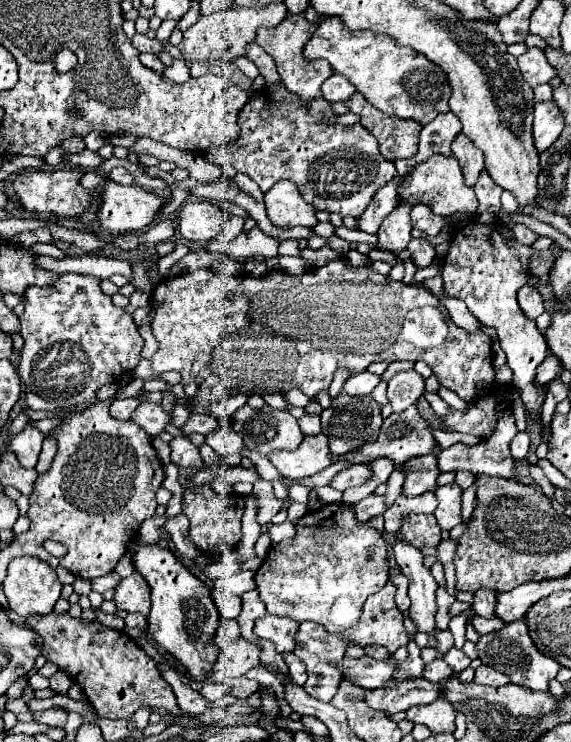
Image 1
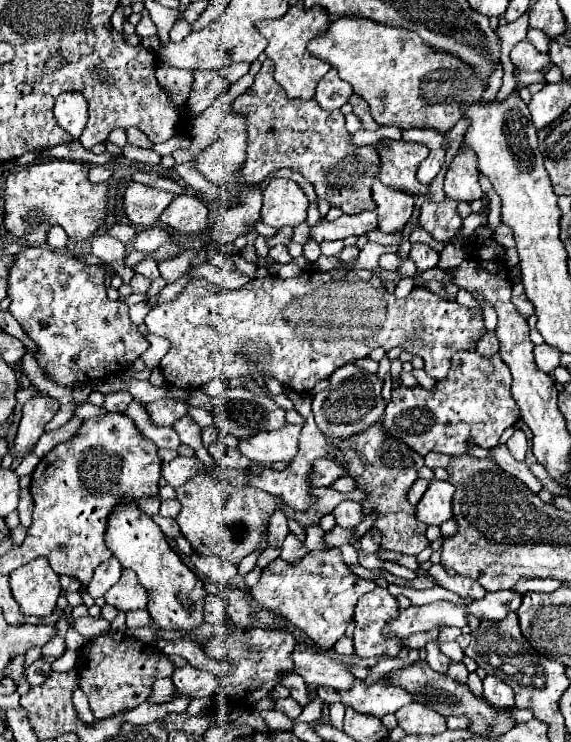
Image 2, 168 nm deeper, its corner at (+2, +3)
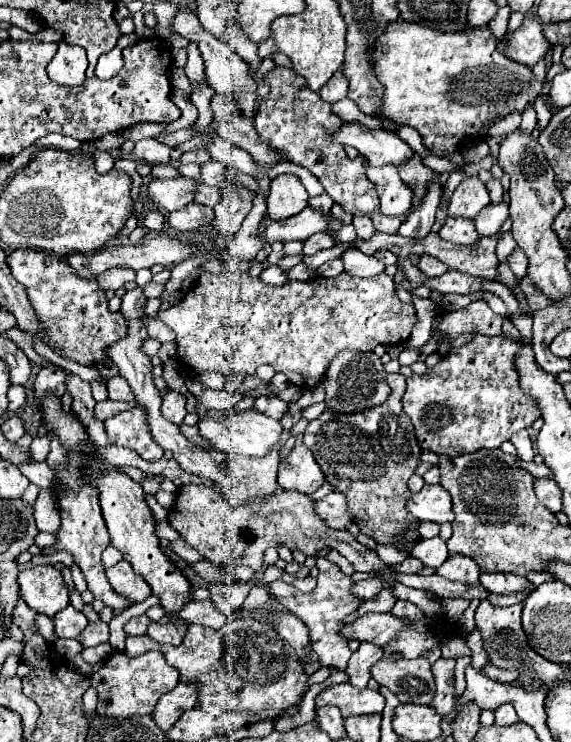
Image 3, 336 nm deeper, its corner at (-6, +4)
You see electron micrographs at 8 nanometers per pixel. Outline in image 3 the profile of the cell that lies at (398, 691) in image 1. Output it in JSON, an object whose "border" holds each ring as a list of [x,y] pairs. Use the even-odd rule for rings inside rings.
{"border":[[[348,683],[330,685],[316,697],[316,707],[324,705],[336,705],[342,713],[342,717],[350,715],[370,715],[370,713],[382,713],[384,709],[384,697],[374,689],[360,689]]]}

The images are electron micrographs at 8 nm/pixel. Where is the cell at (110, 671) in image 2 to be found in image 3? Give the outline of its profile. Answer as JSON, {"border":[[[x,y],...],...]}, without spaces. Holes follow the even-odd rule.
{"border":[[[112,651],[102,667],[92,675],[90,683],[98,691],[98,715],[100,717],[142,717],[152,713],[156,701],[172,691],[180,681],[180,673],[166,663],[160,651],[146,651],[130,657],[124,651]]]}

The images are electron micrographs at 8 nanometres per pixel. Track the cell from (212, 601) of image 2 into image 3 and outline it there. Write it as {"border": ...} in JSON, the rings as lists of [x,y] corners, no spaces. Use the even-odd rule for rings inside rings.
{"border":[[[210,599],[188,603],[186,607],[180,609],[180,613],[176,617],[182,617],[188,623],[200,623],[200,625],[212,627],[212,629],[220,629],[226,625],[226,615]]]}

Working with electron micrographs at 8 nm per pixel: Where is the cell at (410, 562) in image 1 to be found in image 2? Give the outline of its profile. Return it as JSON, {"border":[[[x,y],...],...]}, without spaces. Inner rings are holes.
{"border":[[[428,642],[426,644],[426,662],[430,664],[432,670],[440,672],[440,674],[446,674],[448,672],[448,666],[450,666],[450,660],[448,656],[444,656],[440,652],[440,648],[436,646],[436,642]]]}

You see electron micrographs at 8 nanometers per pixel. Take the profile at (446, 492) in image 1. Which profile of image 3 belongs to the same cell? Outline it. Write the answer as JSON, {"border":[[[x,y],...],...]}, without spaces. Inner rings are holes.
{"border":[[[424,485],[420,493],[410,497],[408,511],[420,521],[434,521],[434,523],[454,521],[450,497],[442,485]]]}

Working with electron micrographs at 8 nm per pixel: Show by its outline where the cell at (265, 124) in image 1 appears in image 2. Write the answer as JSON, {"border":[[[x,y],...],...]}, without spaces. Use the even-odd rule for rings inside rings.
{"border":[[[262,62],[254,84],[234,100],[236,110],[248,114],[248,160],[240,178],[248,184],[262,184],[280,168],[298,170],[316,190],[318,198],[328,200],[344,214],[374,210],[370,186],[380,170],[380,156],[372,146],[352,146],[340,110],[322,110],[316,100],[288,100],[274,80],[274,62]]]}

